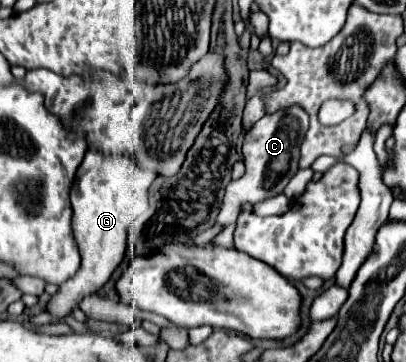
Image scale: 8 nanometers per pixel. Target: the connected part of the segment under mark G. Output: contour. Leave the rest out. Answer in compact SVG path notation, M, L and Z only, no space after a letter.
M87 151L83 163L77 169L77 177L71 189L73 221L77 245L81 245L81 271L69 283L63 283L59 293L49 301L49 311L57 317L69 315L77 301L93 291L99 291L121 265L127 253L127 229L131 221L141 215L149 205L149 187L157 179L157 171L139 167L129 155L101 155Z

